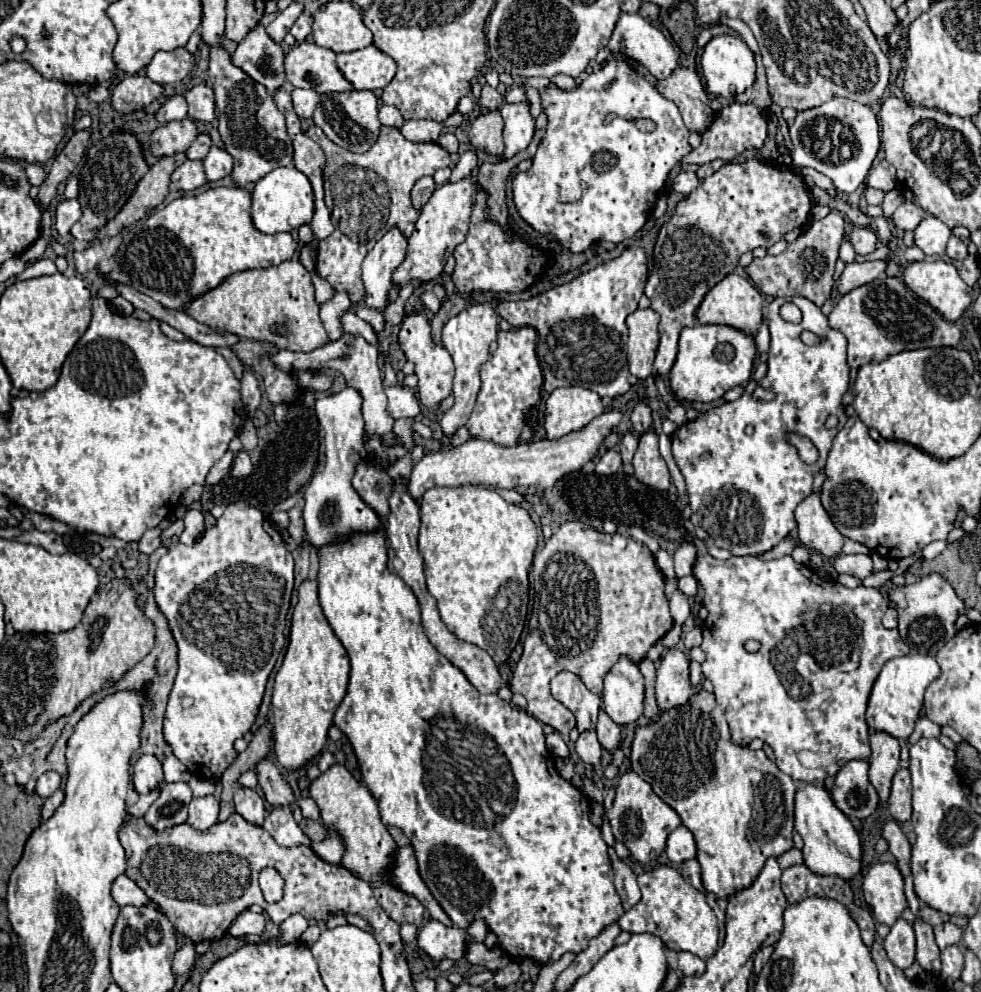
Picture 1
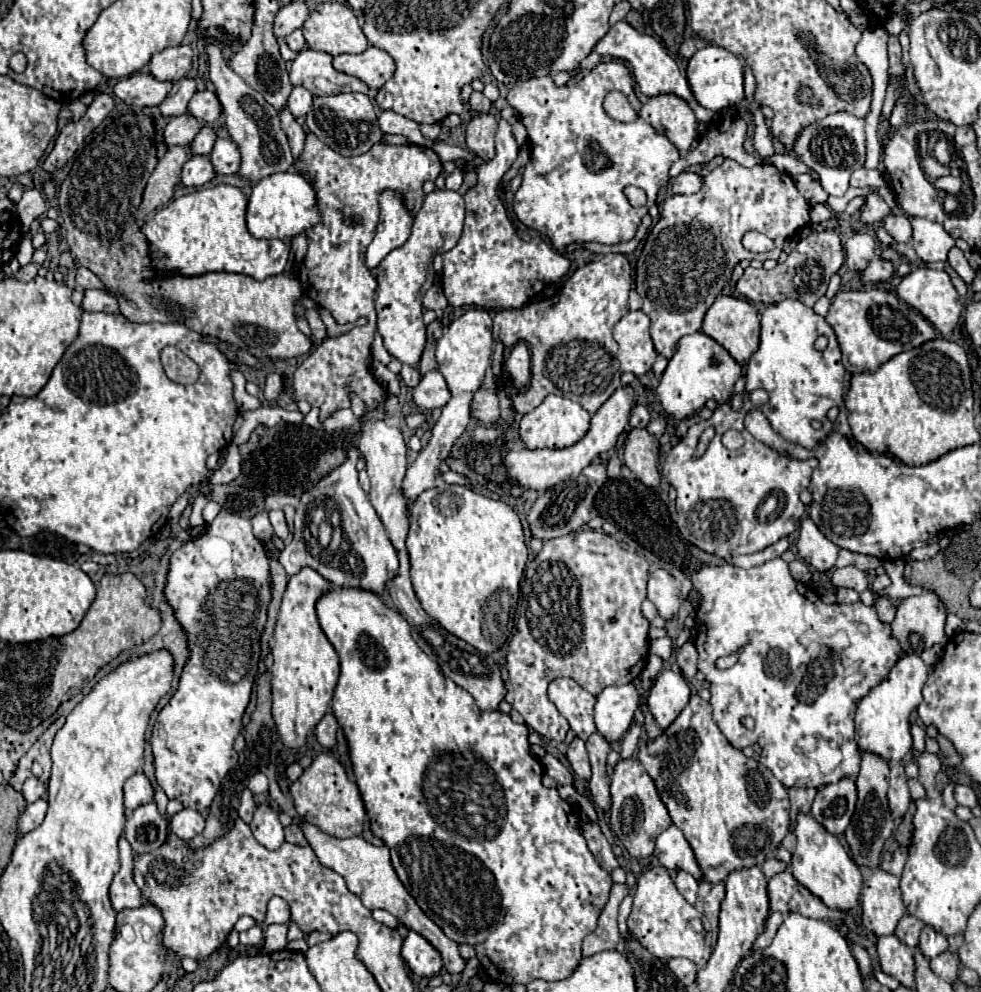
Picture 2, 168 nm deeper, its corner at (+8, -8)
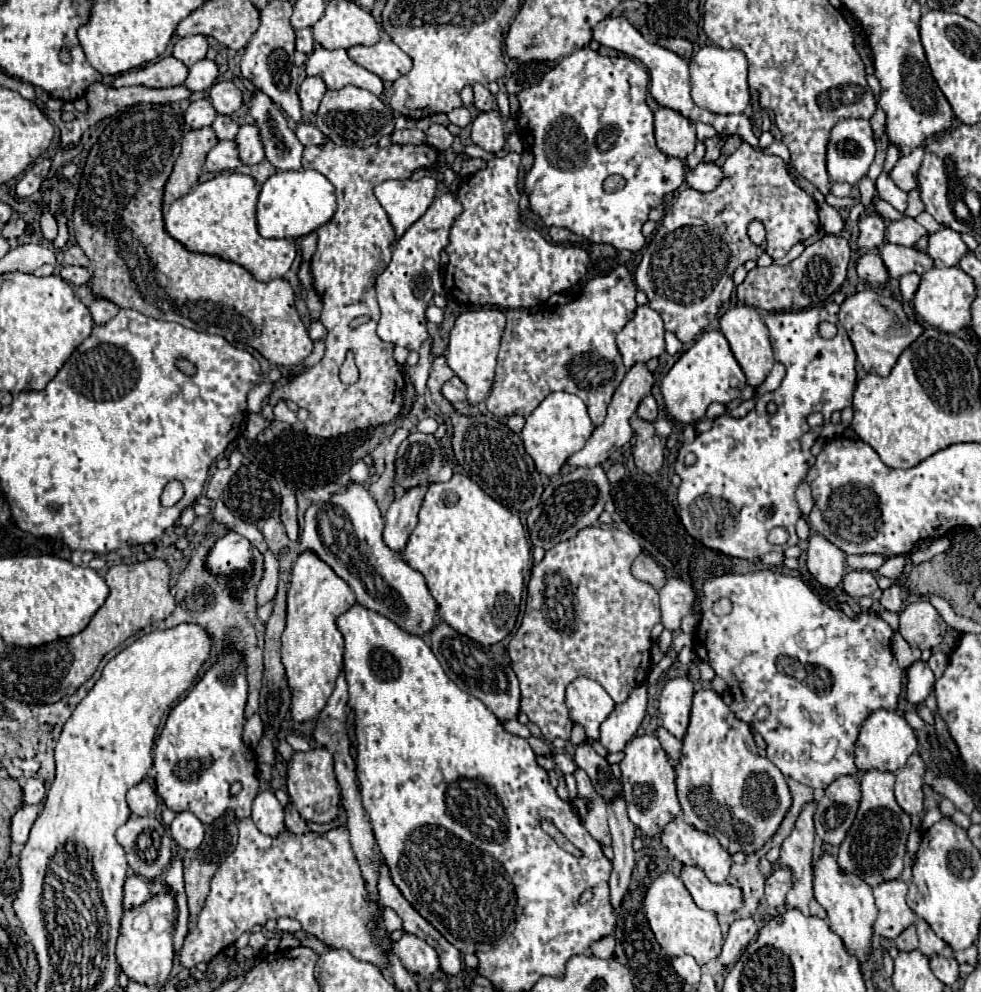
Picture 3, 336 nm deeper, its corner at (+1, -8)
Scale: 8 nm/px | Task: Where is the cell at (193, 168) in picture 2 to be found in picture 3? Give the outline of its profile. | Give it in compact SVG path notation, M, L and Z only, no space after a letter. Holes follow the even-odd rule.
M221 140L207 156L205 170L207 172L223 172L223 170L235 170L241 166L239 150L235 140Z

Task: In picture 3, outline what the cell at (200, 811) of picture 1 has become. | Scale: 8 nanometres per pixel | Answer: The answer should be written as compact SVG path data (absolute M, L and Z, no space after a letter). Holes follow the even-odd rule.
M179 812L175 820L169 826L169 832L173 840L183 848L183 850L193 850L199 848L203 840L203 824L193 816L191 812Z

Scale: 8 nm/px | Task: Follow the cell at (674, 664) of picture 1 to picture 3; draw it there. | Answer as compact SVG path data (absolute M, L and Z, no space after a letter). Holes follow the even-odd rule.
M673 678L663 686L659 698L661 726L675 738L683 740L689 726L689 712L695 688L689 678Z

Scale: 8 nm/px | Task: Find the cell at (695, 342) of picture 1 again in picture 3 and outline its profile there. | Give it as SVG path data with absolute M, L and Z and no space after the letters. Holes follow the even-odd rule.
M719 330L703 332L701 338L675 362L675 366L667 372L667 376L661 382L661 394L667 412L683 424L699 422L705 416L709 404L729 404L731 400L739 398L743 388L745 376L729 348L727 338Z

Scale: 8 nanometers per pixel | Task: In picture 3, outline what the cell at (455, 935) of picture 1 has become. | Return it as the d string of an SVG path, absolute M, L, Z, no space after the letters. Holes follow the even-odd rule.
M403 934L401 940L393 942L393 952L399 956L407 972L431 976L435 970L439 970L437 952L433 952L433 948L425 940L413 934Z

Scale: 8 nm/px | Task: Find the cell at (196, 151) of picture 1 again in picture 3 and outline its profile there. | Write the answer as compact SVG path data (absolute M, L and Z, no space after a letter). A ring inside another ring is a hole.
M219 114L215 118L215 122L213 122L213 130L215 130L219 140L233 140L237 136L237 132L239 132L239 124L235 120L231 120L229 116Z

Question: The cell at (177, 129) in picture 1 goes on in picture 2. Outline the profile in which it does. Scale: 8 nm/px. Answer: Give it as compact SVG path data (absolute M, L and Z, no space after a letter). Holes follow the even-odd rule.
M190 114L176 116L164 128L164 144L168 148L188 146L194 140L194 136L198 134L200 128L202 128L202 124L198 124L198 120L194 120Z

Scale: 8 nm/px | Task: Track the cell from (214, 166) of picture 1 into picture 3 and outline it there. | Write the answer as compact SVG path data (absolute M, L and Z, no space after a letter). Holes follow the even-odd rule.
M245 124L241 126L237 134L237 146L239 146L239 156L243 164L259 164L265 160L265 150L261 142L261 132L255 124Z

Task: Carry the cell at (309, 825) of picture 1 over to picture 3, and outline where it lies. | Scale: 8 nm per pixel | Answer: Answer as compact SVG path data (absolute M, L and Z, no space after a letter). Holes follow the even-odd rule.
M291 802L285 806L285 826L293 834L305 834L305 832L309 832L307 822L299 816L299 812L295 810L295 806Z

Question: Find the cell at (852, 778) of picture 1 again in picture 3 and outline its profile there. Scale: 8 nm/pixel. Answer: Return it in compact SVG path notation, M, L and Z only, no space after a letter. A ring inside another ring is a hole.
M841 776L829 784L815 810L815 834L825 844L839 846L855 820L861 786L855 776Z

